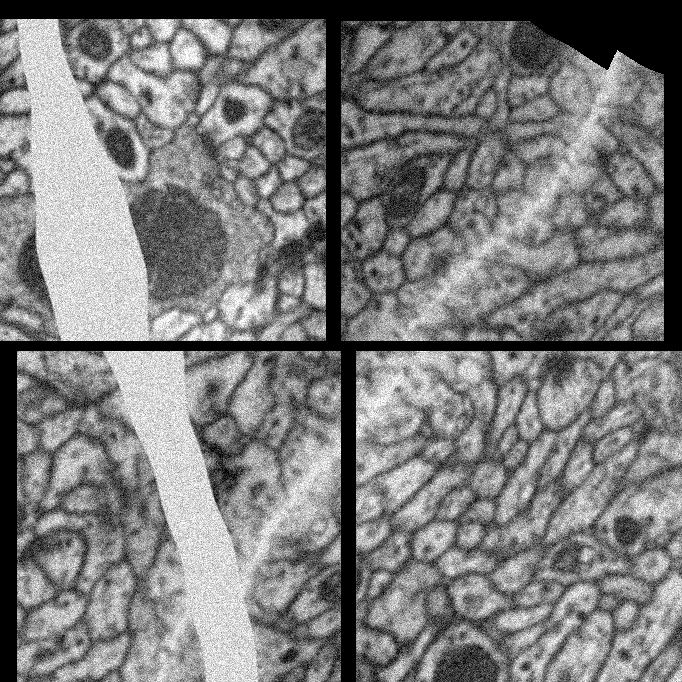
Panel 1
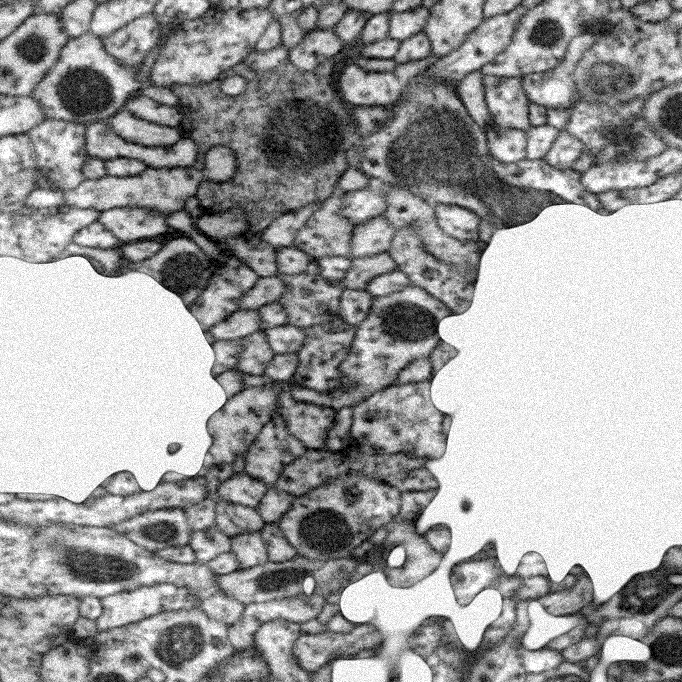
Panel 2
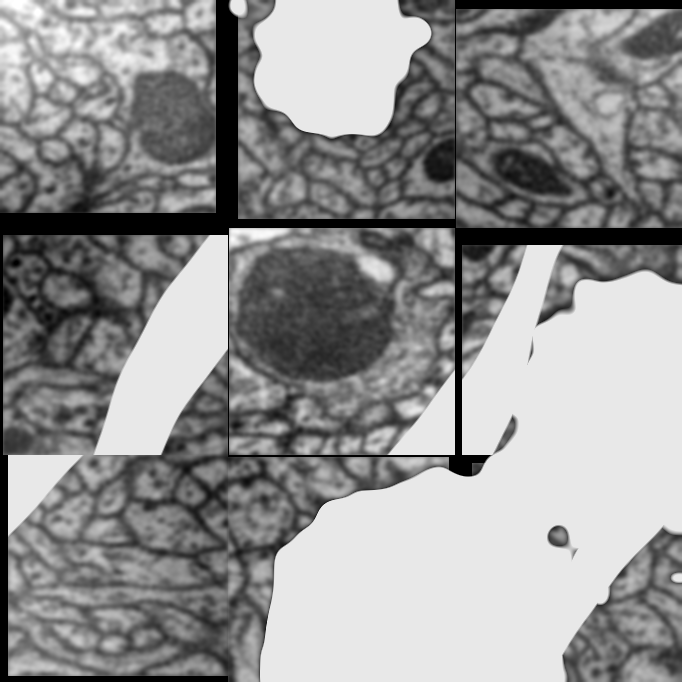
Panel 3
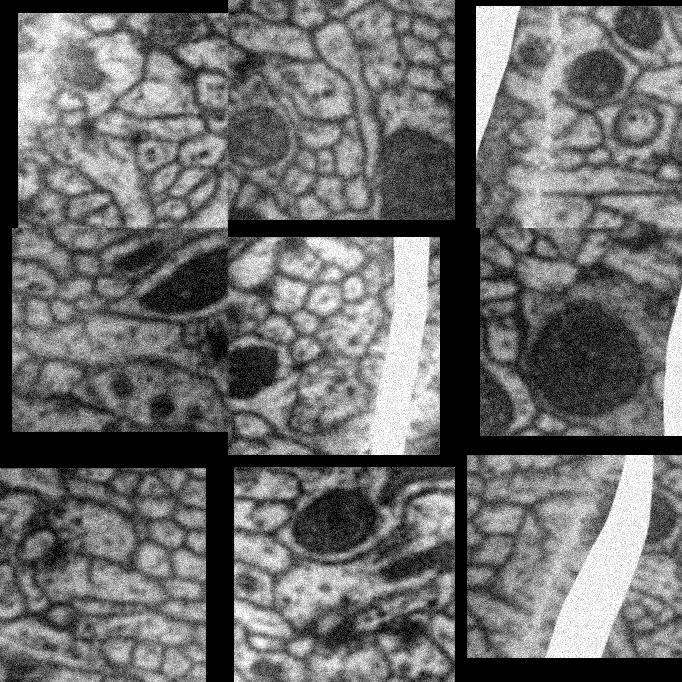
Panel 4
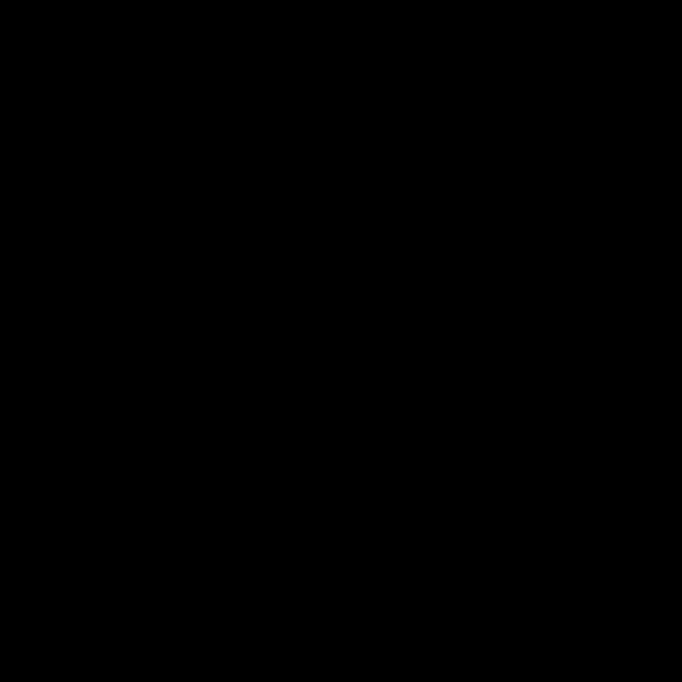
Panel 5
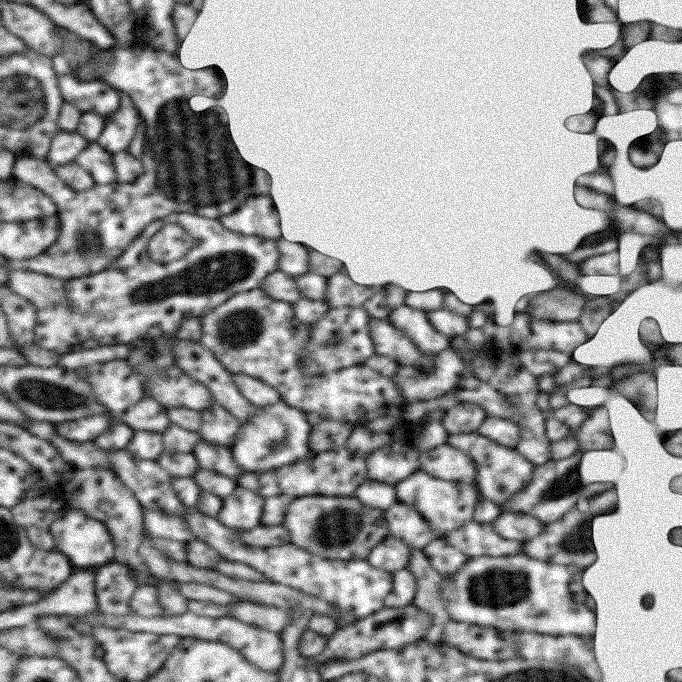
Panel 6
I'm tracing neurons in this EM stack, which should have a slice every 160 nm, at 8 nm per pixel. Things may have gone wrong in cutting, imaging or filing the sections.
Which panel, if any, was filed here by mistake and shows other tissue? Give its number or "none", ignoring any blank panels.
none

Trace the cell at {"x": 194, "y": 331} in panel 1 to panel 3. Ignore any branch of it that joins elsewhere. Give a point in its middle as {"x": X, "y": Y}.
{"x": 173, "y": 132}

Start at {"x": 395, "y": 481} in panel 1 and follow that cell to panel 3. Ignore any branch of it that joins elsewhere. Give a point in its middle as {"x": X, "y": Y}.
{"x": 650, "y": 164}

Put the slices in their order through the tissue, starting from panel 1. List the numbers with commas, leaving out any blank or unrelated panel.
1, 3, 6, 4, 2

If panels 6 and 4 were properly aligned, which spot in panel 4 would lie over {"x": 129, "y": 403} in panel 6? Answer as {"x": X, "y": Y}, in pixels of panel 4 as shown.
{"x": 392, "y": 681}

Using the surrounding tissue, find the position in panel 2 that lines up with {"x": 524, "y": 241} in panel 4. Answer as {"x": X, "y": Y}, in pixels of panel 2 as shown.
{"x": 333, "y": 4}

